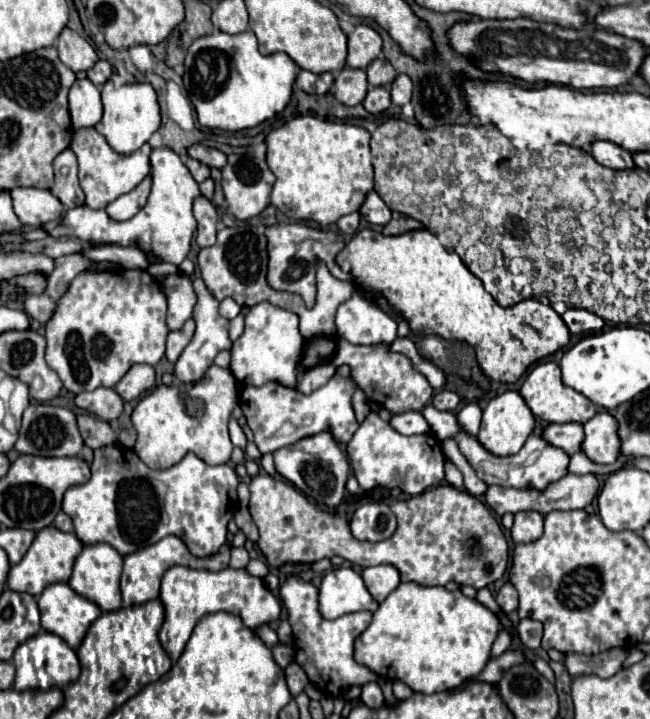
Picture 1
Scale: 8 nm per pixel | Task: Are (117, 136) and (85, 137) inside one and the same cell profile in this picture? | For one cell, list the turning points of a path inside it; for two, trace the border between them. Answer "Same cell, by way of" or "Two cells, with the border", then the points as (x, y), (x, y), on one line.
Two cells, with the border (95, 127), (118, 154), (132, 154), (132, 152), (148, 143)

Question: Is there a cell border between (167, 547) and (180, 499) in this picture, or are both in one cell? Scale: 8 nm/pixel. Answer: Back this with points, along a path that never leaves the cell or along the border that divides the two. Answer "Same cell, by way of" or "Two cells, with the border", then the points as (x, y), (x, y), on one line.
Two cells, with the border (140, 551), (142, 548), (156, 544), (156, 542), (159, 542), (166, 536), (174, 535), (184, 541), (184, 544), (186, 544), (188, 550), (194, 556)

